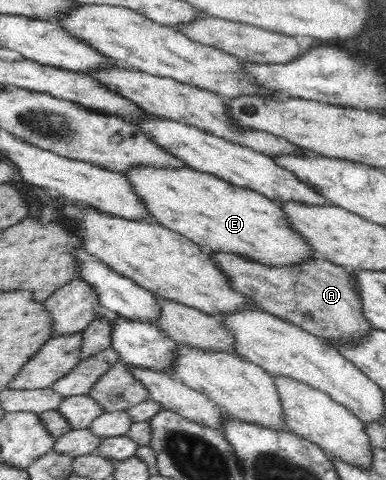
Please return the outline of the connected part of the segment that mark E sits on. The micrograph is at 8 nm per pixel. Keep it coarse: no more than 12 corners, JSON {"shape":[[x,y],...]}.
{"shape":[[188,165],[124,176],[209,252],[314,259],[280,203]]}

